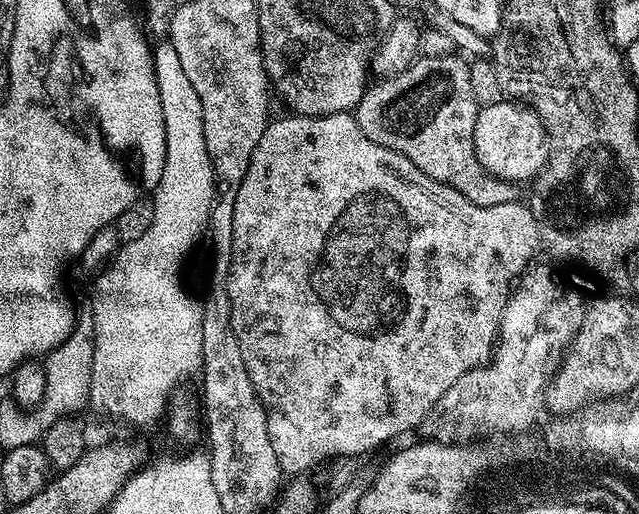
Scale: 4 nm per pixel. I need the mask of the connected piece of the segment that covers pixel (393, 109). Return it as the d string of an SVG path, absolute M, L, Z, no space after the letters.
M459 54L417 58L402 73L373 82L365 90L354 114L362 133L386 149L402 153L426 177L448 183L474 205L506 205L521 198L521 188L494 177L474 153L474 121L478 92L471 84L469 60Z

